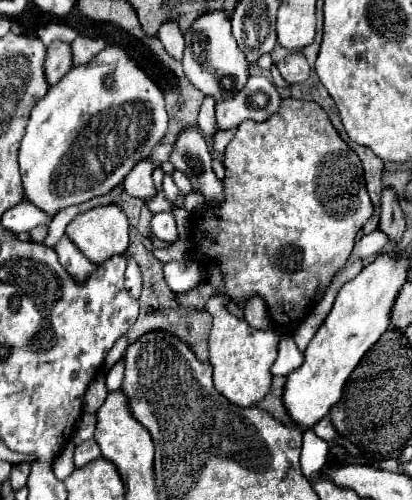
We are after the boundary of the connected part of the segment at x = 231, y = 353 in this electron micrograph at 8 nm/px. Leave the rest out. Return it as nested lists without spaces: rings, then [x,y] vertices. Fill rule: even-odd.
[[[208,265],[206,271],[210,273],[210,285],[214,295],[206,303],[206,309],[214,317],[212,333],[210,333],[210,365],[214,367],[214,387],[220,395],[224,395],[230,403],[238,407],[256,405],[262,397],[266,397],[272,389],[272,373],[270,367],[276,361],[278,339],[274,331],[258,331],[250,327],[244,319],[236,319],[228,313],[224,305],[224,279],[218,265]]]

